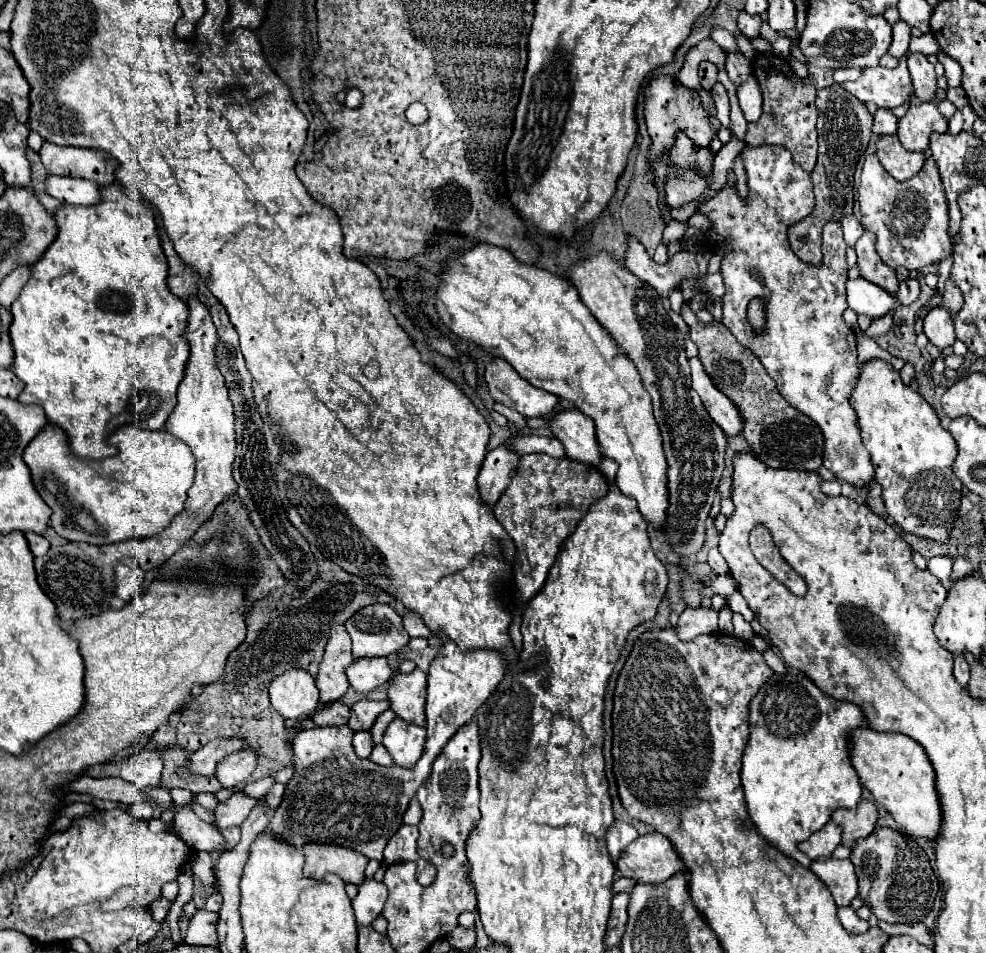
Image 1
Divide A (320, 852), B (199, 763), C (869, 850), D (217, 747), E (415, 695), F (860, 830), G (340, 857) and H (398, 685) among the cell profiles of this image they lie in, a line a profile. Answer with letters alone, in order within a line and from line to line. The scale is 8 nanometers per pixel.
A G
B D
C
E H
F

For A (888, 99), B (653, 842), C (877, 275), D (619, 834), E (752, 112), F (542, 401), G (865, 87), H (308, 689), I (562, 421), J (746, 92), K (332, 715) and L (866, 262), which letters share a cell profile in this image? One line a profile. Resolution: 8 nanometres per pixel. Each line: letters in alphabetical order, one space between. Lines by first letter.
A G
B
C L
D
E J
F
H
I
K

